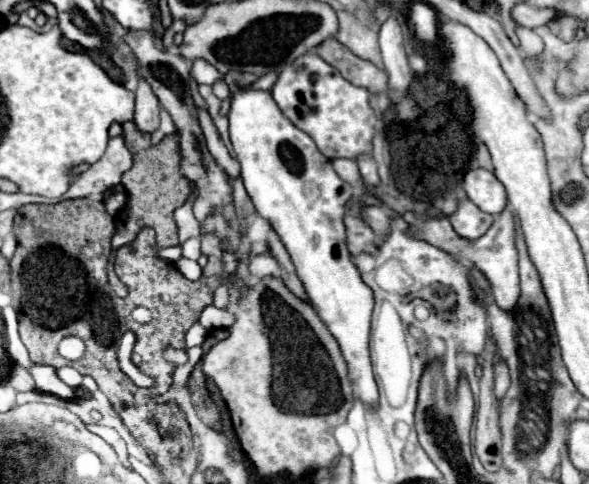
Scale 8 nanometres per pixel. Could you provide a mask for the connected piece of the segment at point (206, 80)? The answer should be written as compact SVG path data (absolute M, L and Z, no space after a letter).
M195 61L191 67L191 77L197 81L197 85L213 85L215 81L223 79L223 75L217 73L217 69L213 69L213 65L207 61Z

